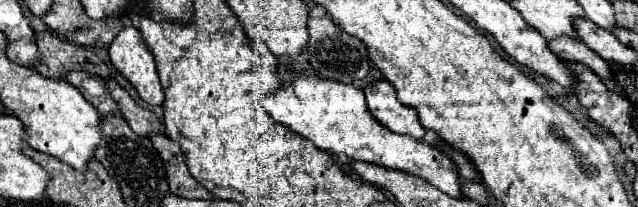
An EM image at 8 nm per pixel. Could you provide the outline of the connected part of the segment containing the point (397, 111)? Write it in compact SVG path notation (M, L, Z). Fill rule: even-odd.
M376 80L364 88L364 94L366 94L366 104L370 104L370 114L384 128L396 134L408 134L416 140L424 138L426 130L420 126L416 110L398 102L390 82Z

